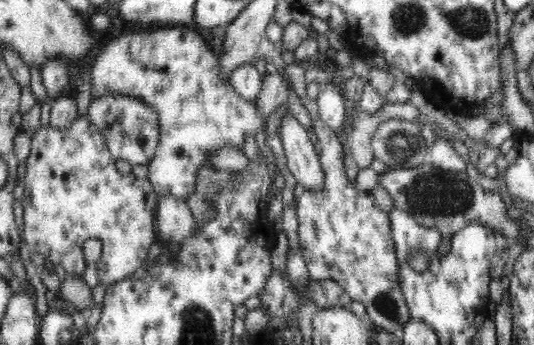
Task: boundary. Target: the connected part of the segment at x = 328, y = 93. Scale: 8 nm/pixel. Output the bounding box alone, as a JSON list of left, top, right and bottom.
[316,83,346,130]

